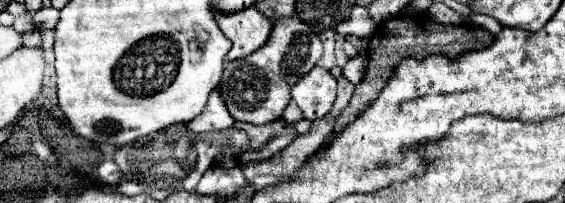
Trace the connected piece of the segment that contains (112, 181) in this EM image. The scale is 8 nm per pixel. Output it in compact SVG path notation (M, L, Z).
M103 161L103 163L99 165L97 173L99 173L99 179L101 179L103 183L109 183L109 185L117 185L117 183L121 181L121 177L123 177L115 161Z

